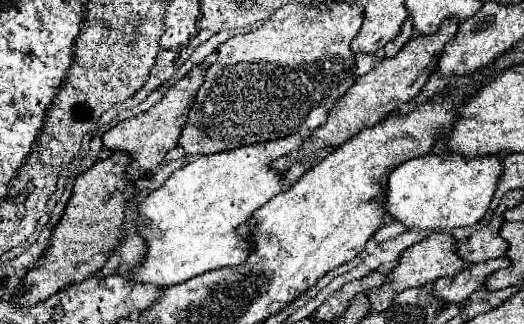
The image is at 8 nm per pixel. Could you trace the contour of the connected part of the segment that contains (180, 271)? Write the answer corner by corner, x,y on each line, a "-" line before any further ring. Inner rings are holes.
290,135
284,139
268,141
268,143
256,143
248,147
238,147
232,151
216,153
210,157
198,157
190,161
188,165
174,171
160,189
146,195
146,199
136,207
140,225
138,235
146,243
146,253
142,261
132,269
132,281
138,283
152,283
158,287
172,287
178,283
184,283
196,275
202,275
206,271
222,269
222,267
236,267
242,265
248,257
250,243
242,241
234,231
240,223
244,223
258,207
262,207
266,201
270,201
274,195
282,191
282,175
270,171
270,163
278,157
288,155
290,151
298,149
302,145
302,135

